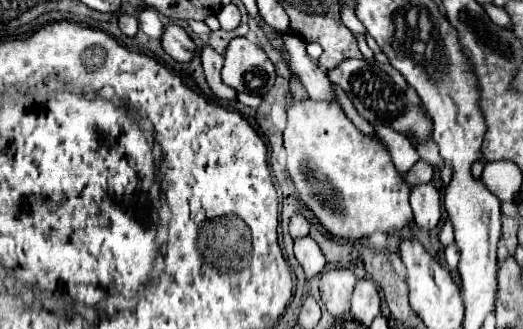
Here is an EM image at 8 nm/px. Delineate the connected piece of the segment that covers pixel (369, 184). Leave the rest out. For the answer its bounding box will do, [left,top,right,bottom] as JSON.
[284,102,412,240]

